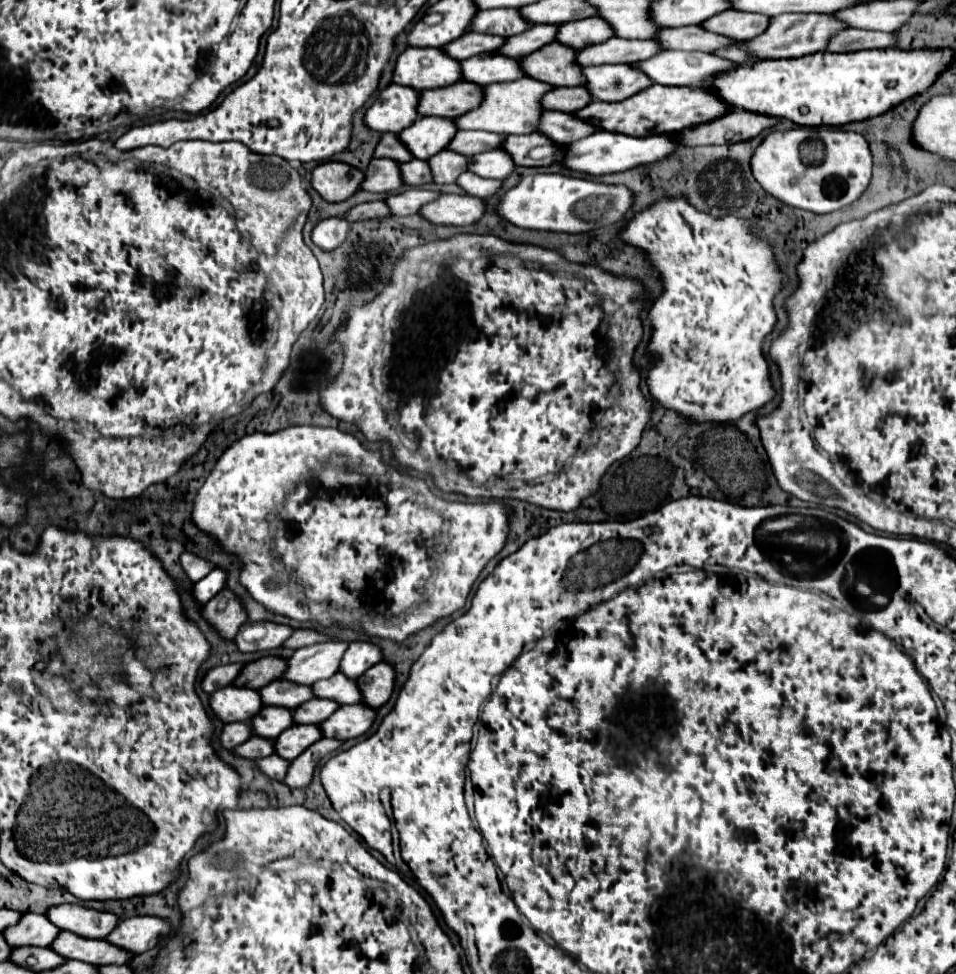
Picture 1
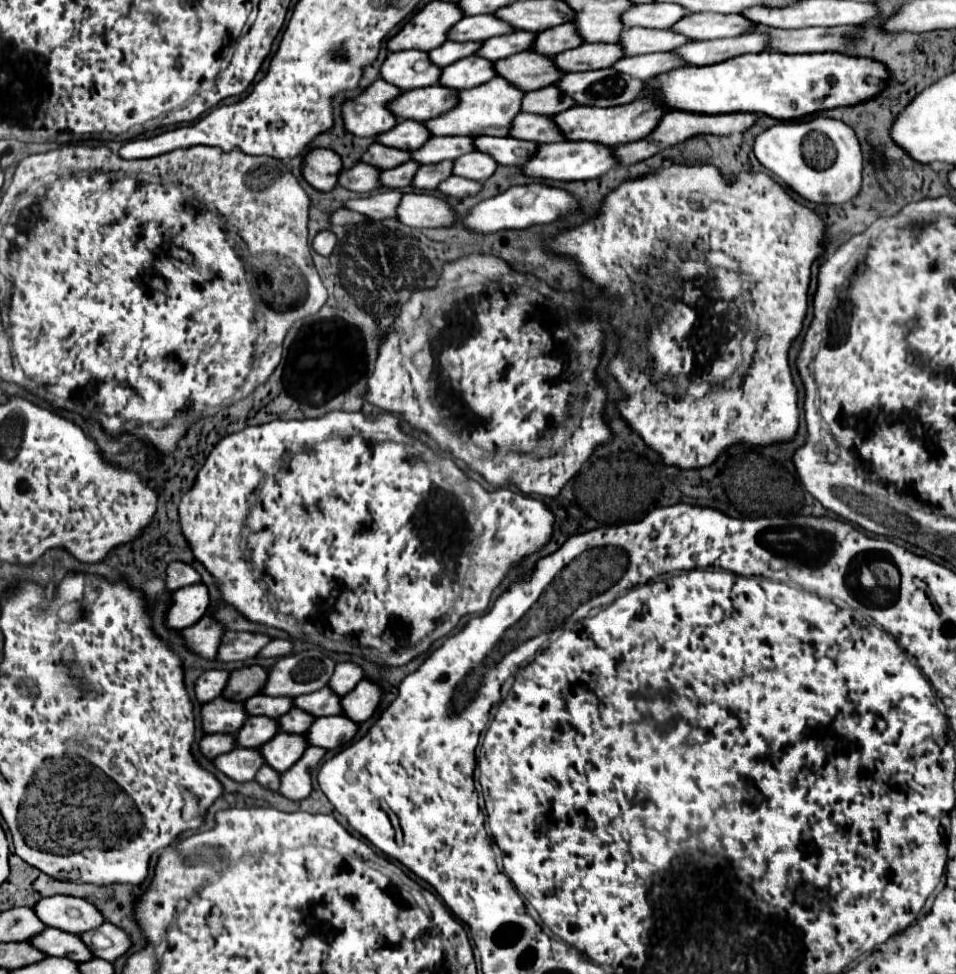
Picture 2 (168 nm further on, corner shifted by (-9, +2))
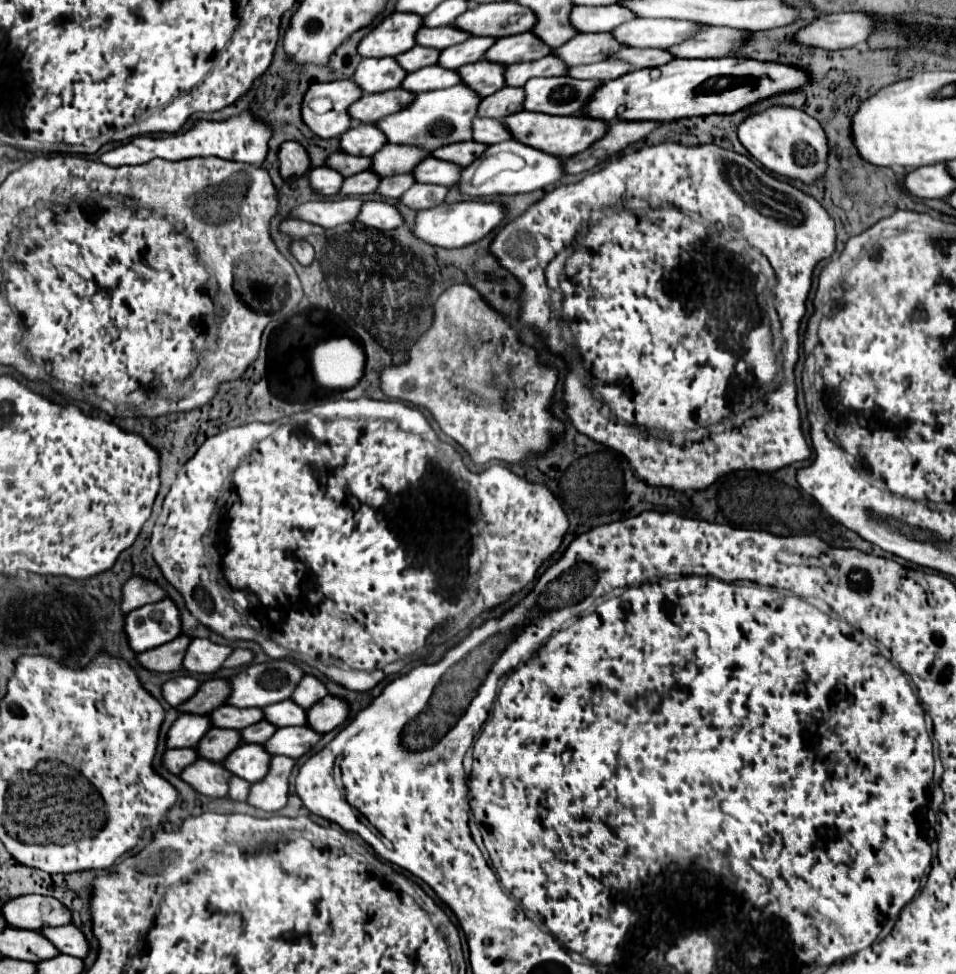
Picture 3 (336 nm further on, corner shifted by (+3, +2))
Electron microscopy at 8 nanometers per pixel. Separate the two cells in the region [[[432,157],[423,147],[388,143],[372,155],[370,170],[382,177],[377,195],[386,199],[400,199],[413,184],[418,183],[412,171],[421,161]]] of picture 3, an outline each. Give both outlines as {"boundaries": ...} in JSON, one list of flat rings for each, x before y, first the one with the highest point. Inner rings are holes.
{"boundaries":[[[388,143,372,155,370,170,382,178,410,173,427,157,432,157,432,152,423,147]],[[412,172,395,176,390,175,388,178,382,178,376,194,388,200,399,200,415,183,418,183,418,181,416,181]]]}

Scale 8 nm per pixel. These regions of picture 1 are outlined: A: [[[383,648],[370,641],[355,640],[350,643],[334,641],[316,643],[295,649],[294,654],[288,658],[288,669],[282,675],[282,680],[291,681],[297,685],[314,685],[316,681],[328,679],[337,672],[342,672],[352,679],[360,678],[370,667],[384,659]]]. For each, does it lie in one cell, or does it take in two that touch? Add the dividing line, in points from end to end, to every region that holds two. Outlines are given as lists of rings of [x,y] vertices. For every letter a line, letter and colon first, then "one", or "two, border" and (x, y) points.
A: two, border (349, 643), (339, 663), (339, 671)

